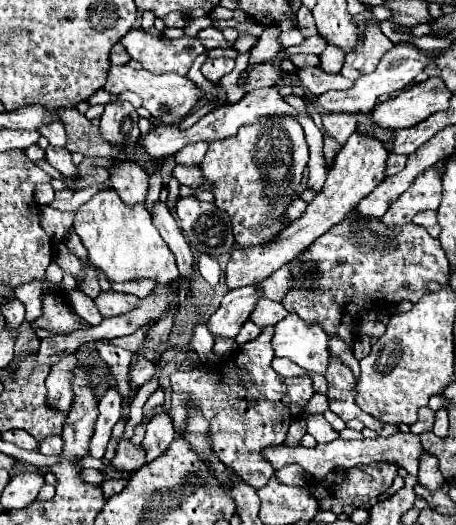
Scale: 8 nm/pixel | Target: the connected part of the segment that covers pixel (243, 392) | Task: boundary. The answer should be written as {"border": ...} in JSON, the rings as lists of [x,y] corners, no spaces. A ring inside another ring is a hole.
{"border":[[[265,327],[257,339],[243,345],[233,357],[209,365],[209,373],[201,369],[191,369],[187,373],[177,371],[179,381],[171,375],[173,387],[173,425],[179,433],[185,429],[187,409],[185,403],[193,401],[203,411],[205,419],[211,423],[211,439],[219,459],[233,469],[247,485],[259,489],[267,485],[273,475],[271,463],[261,455],[263,447],[279,445],[285,441],[287,427],[301,417],[301,409],[313,395],[309,377],[281,377],[273,371],[273,347],[271,347],[273,327]]]}

